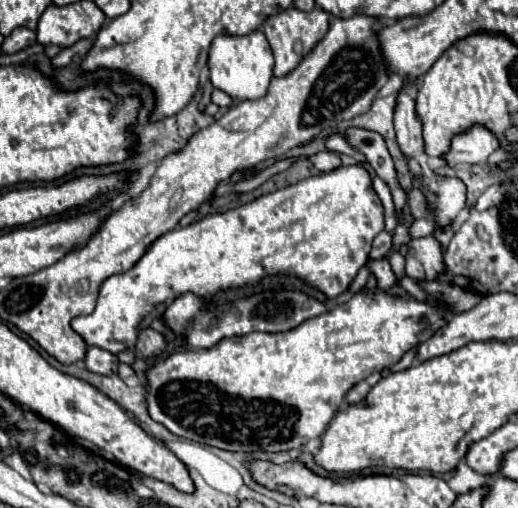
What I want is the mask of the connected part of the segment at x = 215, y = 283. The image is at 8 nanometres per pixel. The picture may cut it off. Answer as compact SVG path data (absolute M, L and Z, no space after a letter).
M340 166L328 174L318 174L286 186L282 190L264 194L254 202L240 208L208 214L186 228L174 228L158 238L148 252L124 274L110 276L102 288L100 298L92 314L72 320L72 328L86 340L88 346L98 346L112 354L134 350L138 328L144 328L144 316L148 316L158 304L172 304L178 296L192 292L204 302L212 300L216 292L230 288L246 288L260 282L264 276L296 276L306 280L312 288L320 290L326 298L336 298L346 292L358 270L368 262L372 240L384 230L384 208L378 194L372 190L372 180L366 168Z

